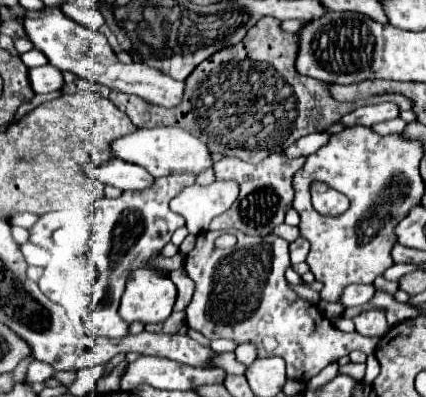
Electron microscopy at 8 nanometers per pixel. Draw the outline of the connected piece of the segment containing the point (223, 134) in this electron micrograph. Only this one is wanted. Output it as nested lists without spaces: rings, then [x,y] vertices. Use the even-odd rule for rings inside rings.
[[[261,17],[237,45],[225,47],[199,63],[185,79],[185,93],[179,105],[165,109],[151,105],[137,95],[113,91],[85,79],[77,79],[63,87],[63,93],[91,89],[97,95],[109,97],[123,113],[131,117],[137,127],[163,127],[173,125],[189,131],[211,151],[223,151],[229,157],[239,157],[247,163],[263,161],[269,153],[287,149],[289,143],[303,135],[325,131],[335,121],[355,111],[361,105],[381,103],[387,93],[341,103],[329,95],[329,83],[301,75],[295,69],[299,51],[299,37],[281,29],[281,21]]]

